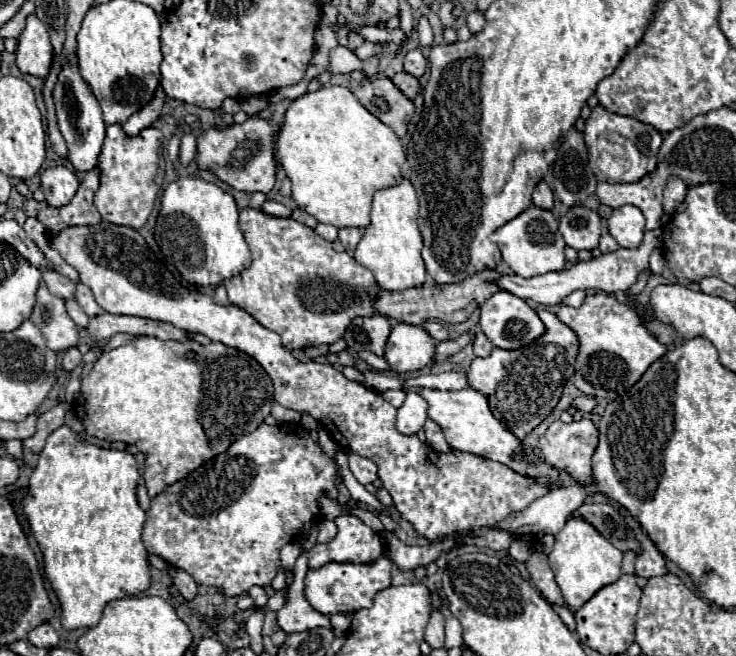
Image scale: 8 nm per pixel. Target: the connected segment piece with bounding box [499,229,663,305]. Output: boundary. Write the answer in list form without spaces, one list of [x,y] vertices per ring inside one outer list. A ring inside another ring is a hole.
[[[661,229],[647,231],[639,249],[617,249],[613,253],[593,257],[591,261],[577,261],[569,269],[561,269],[561,271],[553,271],[553,273],[545,273],[545,275],[537,275],[537,277],[529,277],[529,279],[519,277],[519,275],[503,275],[499,279],[499,287],[521,299],[533,299],[535,303],[541,303],[541,305],[559,305],[563,297],[567,297],[569,293],[573,293],[577,289],[583,289],[583,291],[597,289],[597,291],[605,291],[605,293],[627,291],[637,281],[639,273],[649,269],[649,253],[655,247],[661,247],[661,243],[663,243]]]

